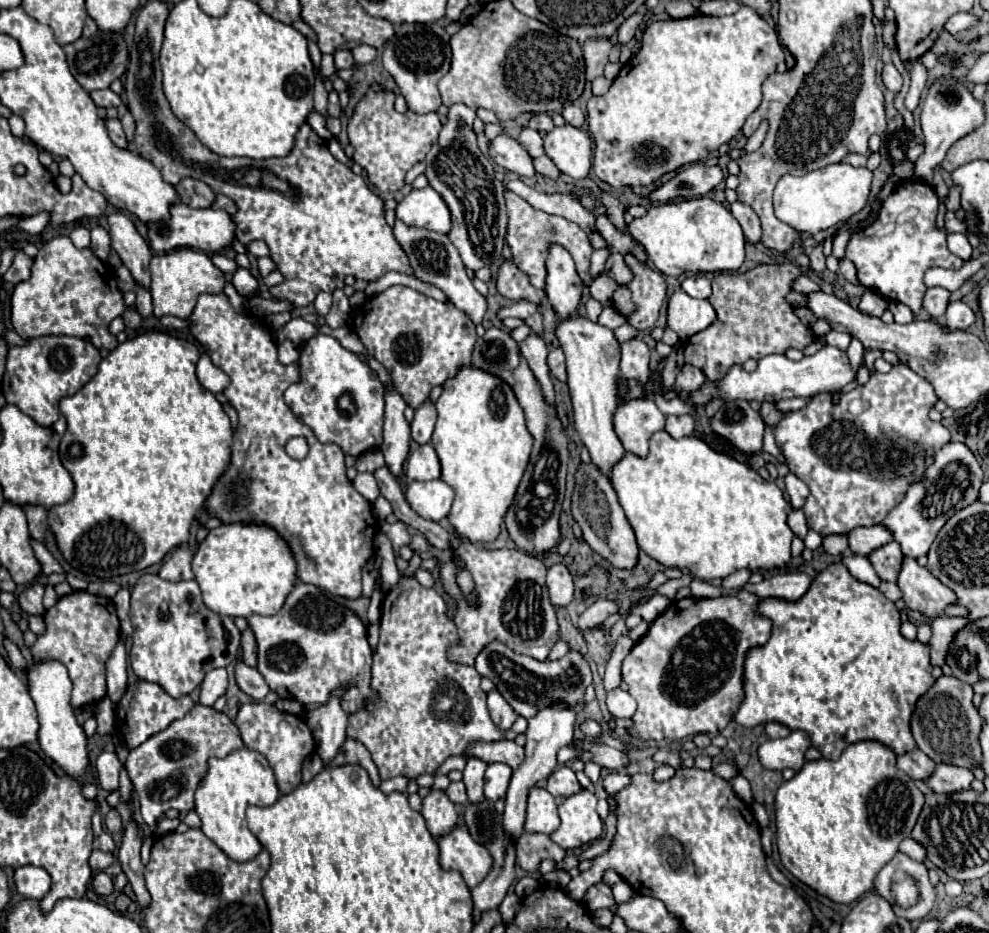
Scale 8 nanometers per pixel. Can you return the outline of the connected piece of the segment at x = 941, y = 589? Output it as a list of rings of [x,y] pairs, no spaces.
[[[904,557],[902,571],[898,575],[898,587],[908,609],[918,611],[930,619],[944,613],[944,607],[954,603],[954,593],[942,585],[928,569],[920,567],[916,559]]]

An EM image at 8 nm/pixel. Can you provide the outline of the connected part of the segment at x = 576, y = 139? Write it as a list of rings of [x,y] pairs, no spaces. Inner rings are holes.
[[[572,125],[554,127],[544,137],[544,151],[560,169],[560,173],[572,179],[584,179],[590,171],[592,141],[590,137]]]

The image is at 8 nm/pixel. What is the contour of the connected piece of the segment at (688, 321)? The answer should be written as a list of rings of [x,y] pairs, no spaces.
[[[676,291],[668,299],[668,327],[678,333],[680,341],[706,329],[714,319],[716,311],[706,299],[694,299],[684,291]]]

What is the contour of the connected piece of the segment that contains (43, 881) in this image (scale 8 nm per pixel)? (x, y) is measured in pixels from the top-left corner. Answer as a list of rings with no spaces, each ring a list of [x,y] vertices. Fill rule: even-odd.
[[[22,865],[14,869],[14,885],[26,899],[42,899],[50,891],[50,875],[42,867]]]

